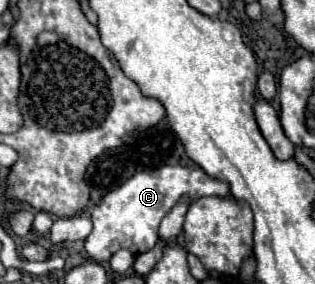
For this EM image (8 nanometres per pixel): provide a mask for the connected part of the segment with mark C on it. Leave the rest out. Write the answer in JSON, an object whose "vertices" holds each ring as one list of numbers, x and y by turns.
{"vertices":[[162,165,139,170,128,181,106,193,102,201,92,209,94,229,84,239,86,255,98,263,106,263,116,249,128,249,134,255,150,251,156,243,162,217,176,205,182,195,190,195,192,199,208,195,228,197,230,185,206,175,204,169,196,165]]}

